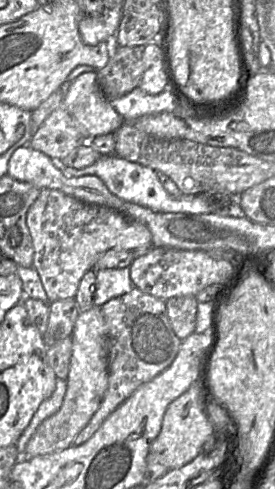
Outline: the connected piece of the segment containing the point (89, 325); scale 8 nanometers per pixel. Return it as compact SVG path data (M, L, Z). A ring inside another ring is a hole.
M92 306L80 312L72 337L70 368L66 379L67 389L59 410L45 419L26 445L21 459L51 454L70 447L75 437L87 425L108 387L107 328L101 307Z

